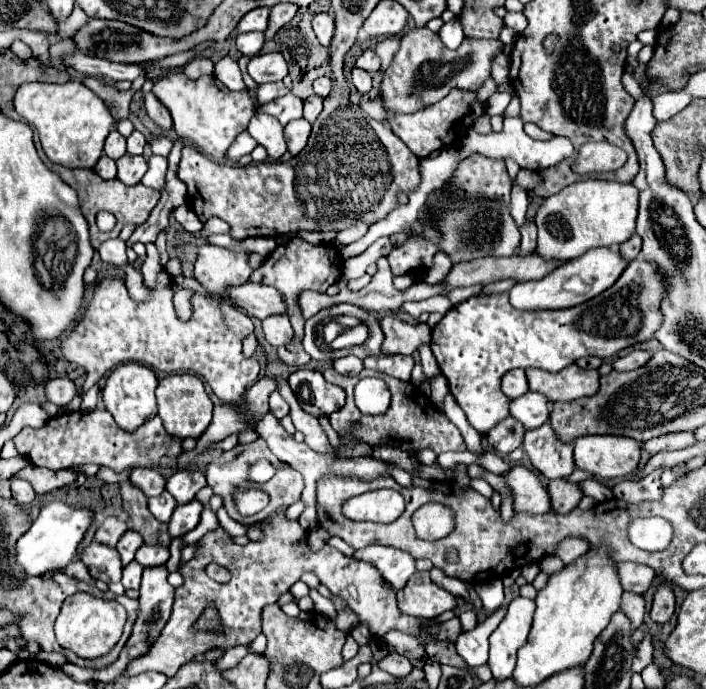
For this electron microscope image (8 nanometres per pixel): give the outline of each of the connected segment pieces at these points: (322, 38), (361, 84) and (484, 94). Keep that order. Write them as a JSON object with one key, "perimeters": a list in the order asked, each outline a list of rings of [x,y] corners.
{"perimeters":[[[[318,13],[318,15],[314,15],[312,27],[314,27],[314,33],[316,33],[320,45],[328,47],[332,37],[334,37],[334,19],[332,19],[332,15],[330,13]]],[[[354,67],[354,69],[352,69],[352,85],[354,85],[360,93],[366,93],[366,91],[370,91],[370,87],[372,87],[372,79],[370,79],[370,75],[368,75],[366,71]]],[[[490,77],[490,79],[486,79],[486,83],[480,87],[480,89],[476,89],[476,99],[480,101],[480,103],[484,103],[490,95],[494,95],[496,93],[496,85],[494,85],[494,79]]]]}

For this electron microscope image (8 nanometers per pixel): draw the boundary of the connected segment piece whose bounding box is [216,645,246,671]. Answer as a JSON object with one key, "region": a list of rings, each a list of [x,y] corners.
{"region":[[[238,645],[238,647],[234,647],[234,649],[228,649],[228,651],[224,653],[224,657],[216,661],[216,669],[218,669],[218,671],[226,671],[226,669],[234,667],[236,663],[240,663],[244,655],[246,655],[246,645]]]}

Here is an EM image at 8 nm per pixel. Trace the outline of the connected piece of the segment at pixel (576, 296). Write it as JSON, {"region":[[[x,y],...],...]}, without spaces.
{"region":[[[594,247],[580,255],[578,259],[570,259],[564,265],[556,267],[550,275],[544,275],[538,281],[520,281],[510,289],[510,303],[516,309],[534,311],[534,309],[566,309],[580,305],[608,287],[614,285],[614,281],[622,275],[622,271],[628,267],[628,261],[622,259],[622,255],[616,249],[610,247]]]}

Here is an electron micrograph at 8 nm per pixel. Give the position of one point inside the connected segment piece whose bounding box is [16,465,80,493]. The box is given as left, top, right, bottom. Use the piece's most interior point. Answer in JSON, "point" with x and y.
{"point":[43,480]}

